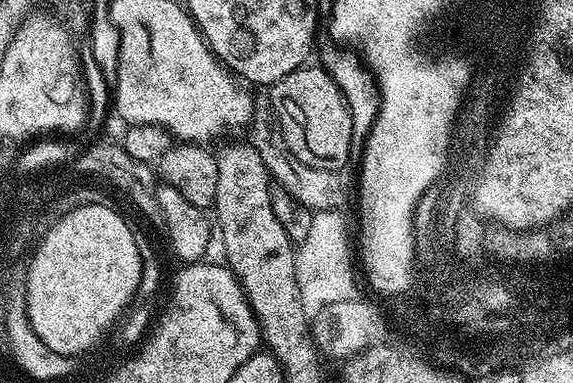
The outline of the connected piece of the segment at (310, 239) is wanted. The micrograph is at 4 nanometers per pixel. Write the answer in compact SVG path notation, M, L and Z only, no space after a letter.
M337 209L321 210L312 214L309 234L296 248L294 259L294 276L297 278L298 295L301 297L303 315L308 319L324 311L331 298L337 299L335 281L347 271L347 260L353 257L353 247L346 239L345 221Z

